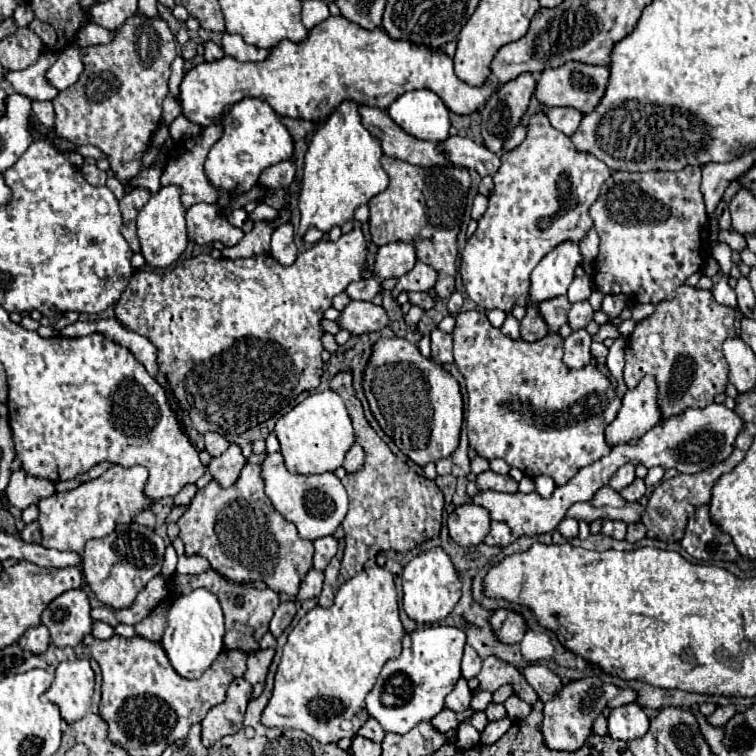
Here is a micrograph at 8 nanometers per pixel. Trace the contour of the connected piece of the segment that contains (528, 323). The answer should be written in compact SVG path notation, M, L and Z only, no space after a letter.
M530 305L526 311L526 317L520 321L520 329L522 329L522 339L524 341L538 341L542 337L548 335L548 327L546 321L542 319L542 315L538 315L538 307Z

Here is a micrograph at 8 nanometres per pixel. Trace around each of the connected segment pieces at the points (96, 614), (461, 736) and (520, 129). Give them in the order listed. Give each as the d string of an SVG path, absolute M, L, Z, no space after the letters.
M108 607L94 609L94 611L92 611L92 617L94 617L94 619L100 619L100 621L106 621L106 623L108 623L108 625L112 625L112 627L116 627L116 625L118 625L116 615L114 615L114 613L112 613L112 609L108 609Z
M462 721L458 725L458 743L456 745L460 749L468 749L468 747L478 745L478 743L480 743L480 733L472 727L470 721Z
M518 125L518 127L514 129L514 133L512 133L512 137L504 143L504 149L514 149L514 147L518 147L518 145L526 139L526 131L528 131L528 125Z

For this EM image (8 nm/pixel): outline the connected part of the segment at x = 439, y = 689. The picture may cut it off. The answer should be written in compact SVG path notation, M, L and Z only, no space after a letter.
M428 625L404 635L402 655L384 663L376 687L366 697L368 713L390 733L408 733L424 719L436 717L444 707L444 697L460 679L460 661L466 633L450 625Z

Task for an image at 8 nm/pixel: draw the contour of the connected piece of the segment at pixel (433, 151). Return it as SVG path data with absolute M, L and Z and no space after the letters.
M360 107L360 115L366 129L372 135L380 137L384 155L396 157L420 167L452 165L450 159L446 159L446 155L438 155L438 143L414 139L404 129L400 129L386 111L376 107Z

